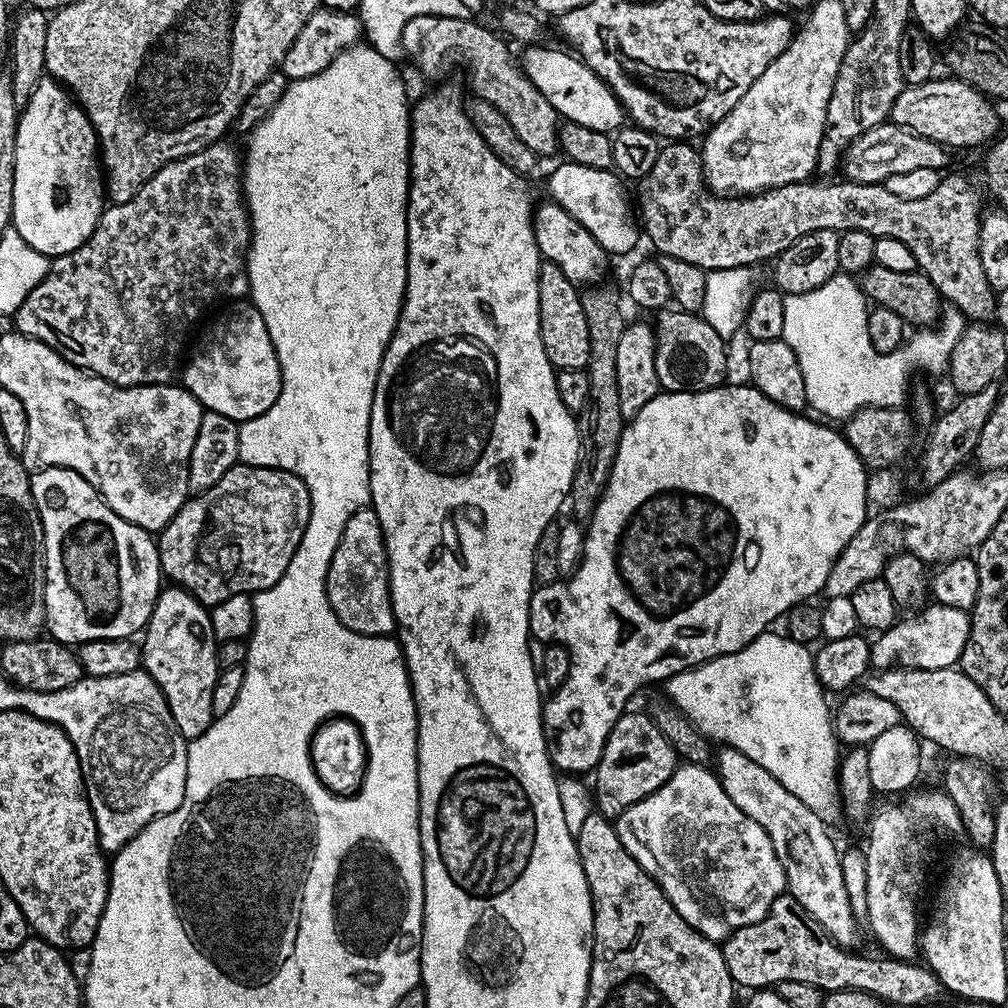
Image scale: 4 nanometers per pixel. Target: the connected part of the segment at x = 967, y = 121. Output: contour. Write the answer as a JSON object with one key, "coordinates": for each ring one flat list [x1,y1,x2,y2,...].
{"coordinates":[[933,78,921,84,905,86,894,98,890,113,891,123,902,126,922,138,930,138,943,144,949,150,976,148,984,143,987,145,1001,131,1000,116,995,108,997,105,964,80,940,79]]}

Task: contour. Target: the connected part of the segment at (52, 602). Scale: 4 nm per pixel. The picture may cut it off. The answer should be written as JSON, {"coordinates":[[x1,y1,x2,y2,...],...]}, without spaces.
{"coordinates":[[41,468,31,473,30,479,32,497,44,527,44,619,51,639,79,646,87,640,132,638,143,633,162,587,157,541,143,528,126,522,74,470]]}

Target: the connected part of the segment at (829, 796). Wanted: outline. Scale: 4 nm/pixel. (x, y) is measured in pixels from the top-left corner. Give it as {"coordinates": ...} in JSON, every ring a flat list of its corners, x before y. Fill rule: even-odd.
{"coordinates":[[769,630,764,635,754,638,754,642,750,642,745,648,734,654,715,656,713,660,708,660,704,664,698,665,697,668,688,668,684,672,674,674,666,681,667,699,675,704,678,710,682,710,682,714,686,718,690,718,694,727,703,732,709,741,717,742,716,740,721,740,719,742,721,745,736,748,742,754,746,754,746,758,754,758,754,762,758,762,758,766,762,766,762,770,770,770,770,774,774,774,774,778,778,778,778,782,782,782,782,786,786,786,786,790,790,790,790,794,794,794,794,798,802,798,802,802,806,802,806,806,810,806,810,810,814,810,814,814,818,814,825,822,840,820,842,811,841,805,838,803,840,788,837,780,838,751,836,752,838,741,834,720,830,715,830,704,828,708,827,702,824,701,824,696,826,697,825,689,820,687,814,670,813,653,805,645,789,640,787,635,779,634,780,636,775,636,774,632]]}

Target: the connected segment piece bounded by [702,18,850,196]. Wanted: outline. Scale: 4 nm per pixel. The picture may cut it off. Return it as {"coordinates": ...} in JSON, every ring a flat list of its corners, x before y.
{"coordinates":[[843,18,836,20,808,20,795,29,790,46,762,70,758,82,738,98,738,102,717,124,712,125,703,137,702,159,704,182,717,194,751,196,767,188,783,184,798,184,816,172,820,149,824,142,824,129,828,117,830,98,843,55,850,43,850,33]]}

